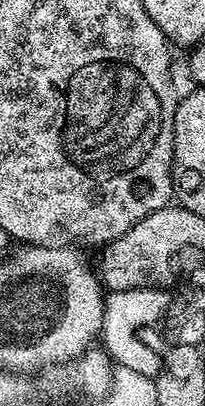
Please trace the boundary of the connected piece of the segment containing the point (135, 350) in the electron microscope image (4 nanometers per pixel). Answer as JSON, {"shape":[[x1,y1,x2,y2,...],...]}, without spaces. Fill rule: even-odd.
{"shape":[[155,287,143,289,127,289,126,291,109,291,105,295,105,308,101,322,100,342,109,354,110,360,116,366,132,369,135,373,152,376,153,351,137,336,140,327,149,327,153,322,164,316,165,308,169,306,171,295,168,290]]}

